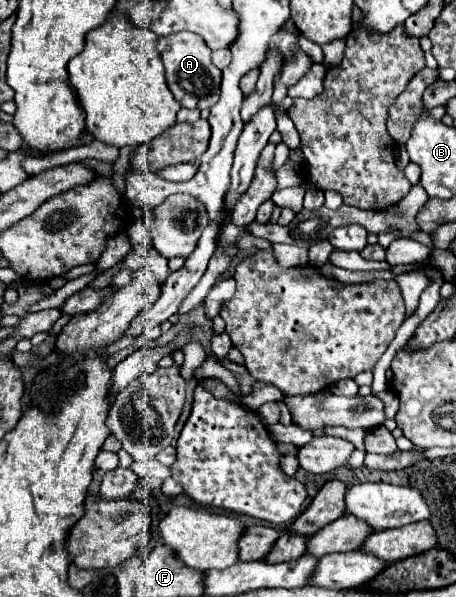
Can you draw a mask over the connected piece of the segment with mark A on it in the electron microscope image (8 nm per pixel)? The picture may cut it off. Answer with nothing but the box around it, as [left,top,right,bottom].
[158,32,222,108]

